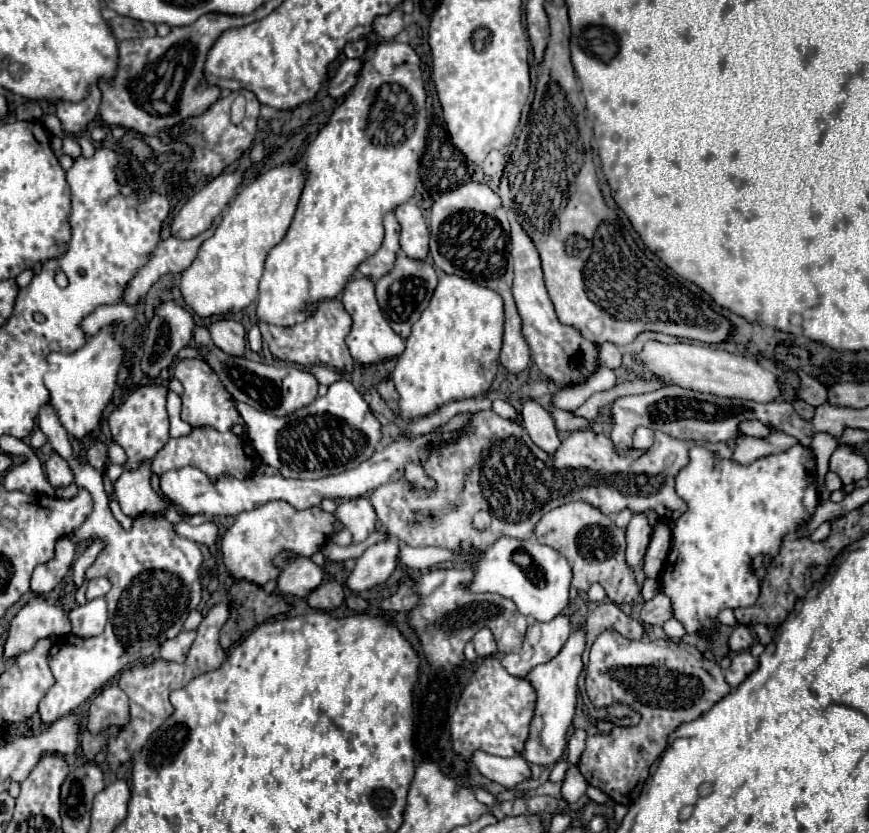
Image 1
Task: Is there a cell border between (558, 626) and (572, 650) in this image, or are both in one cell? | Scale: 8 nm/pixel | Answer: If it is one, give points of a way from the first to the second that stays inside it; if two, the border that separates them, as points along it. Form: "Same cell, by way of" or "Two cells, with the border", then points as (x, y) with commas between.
Two cells, with the border (527, 678), (527, 675), (537, 665), (551, 661), (559, 653), (573, 629)

